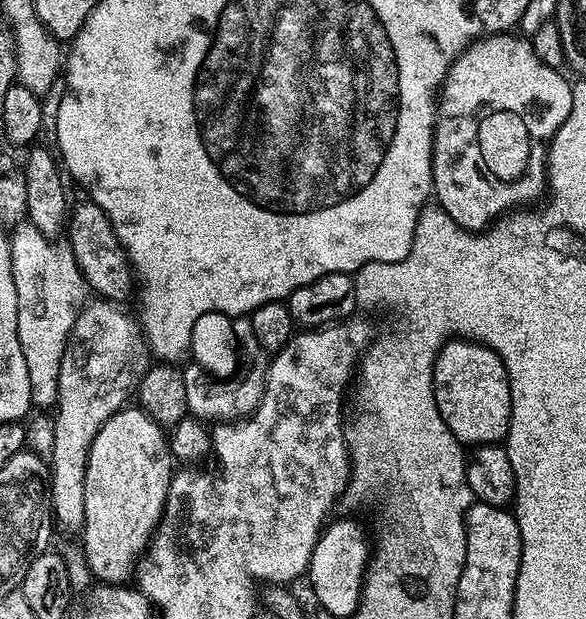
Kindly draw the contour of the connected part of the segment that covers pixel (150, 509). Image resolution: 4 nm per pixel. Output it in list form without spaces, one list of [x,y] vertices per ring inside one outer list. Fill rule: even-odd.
[[[138,405],[124,406],[93,437],[85,469],[81,555],[96,580],[122,584],[136,557],[147,549],[169,493],[171,463],[173,456],[164,428]]]

